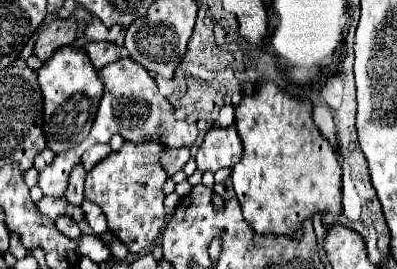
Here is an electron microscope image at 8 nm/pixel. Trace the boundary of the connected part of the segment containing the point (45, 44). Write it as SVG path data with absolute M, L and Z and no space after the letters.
M53 20L49 26L45 26L35 42L33 54L45 62L49 60L59 48L69 46L75 40L75 32L77 32L77 24L75 20Z

